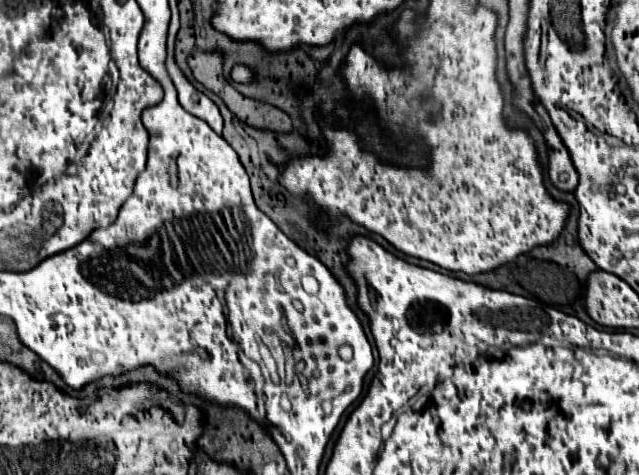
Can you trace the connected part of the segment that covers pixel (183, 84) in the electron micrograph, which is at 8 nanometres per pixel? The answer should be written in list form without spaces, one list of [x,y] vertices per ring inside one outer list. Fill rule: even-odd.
[[[174,9],[174,21],[170,21],[170,29],[168,29],[168,57],[166,57],[166,69],[170,73],[170,79],[178,91],[178,99],[180,99],[180,105],[204,119],[216,133],[222,133],[222,127],[224,127],[224,121],[222,121],[222,115],[218,111],[218,107],[214,105],[214,101],[210,97],[206,97],[202,91],[198,91],[184,75],[182,71],[176,67],[174,63],[174,41],[176,41],[176,33],[180,29],[180,21],[178,21],[178,11]]]

